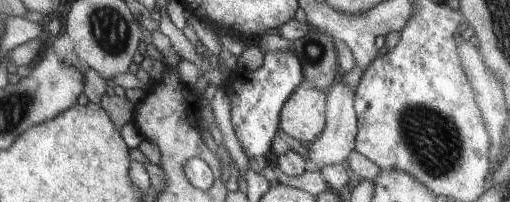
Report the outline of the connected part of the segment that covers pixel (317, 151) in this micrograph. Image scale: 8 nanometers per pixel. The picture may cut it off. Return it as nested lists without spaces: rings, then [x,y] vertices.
[[[340,77],[328,89],[330,94],[328,94],[329,107],[325,114],[325,130],[313,141],[308,150],[308,165],[315,166],[315,170],[344,162],[350,156],[350,152],[355,149],[355,136],[357,133],[357,116],[356,110],[354,110],[355,90],[355,88],[342,84]]]

